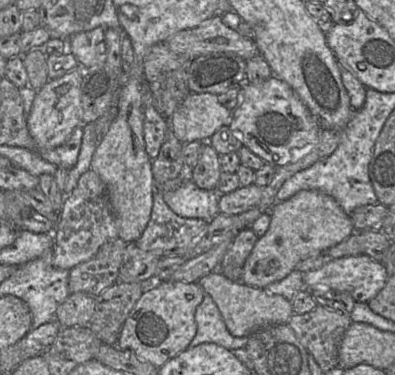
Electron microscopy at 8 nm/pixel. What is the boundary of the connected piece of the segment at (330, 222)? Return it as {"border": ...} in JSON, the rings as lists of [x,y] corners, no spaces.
{"border":[[[301,190],[285,201],[274,203],[267,212],[269,228],[256,241],[241,277],[242,283],[261,289],[285,278],[301,261],[339,244],[354,232],[350,217],[338,202],[317,190]]]}

